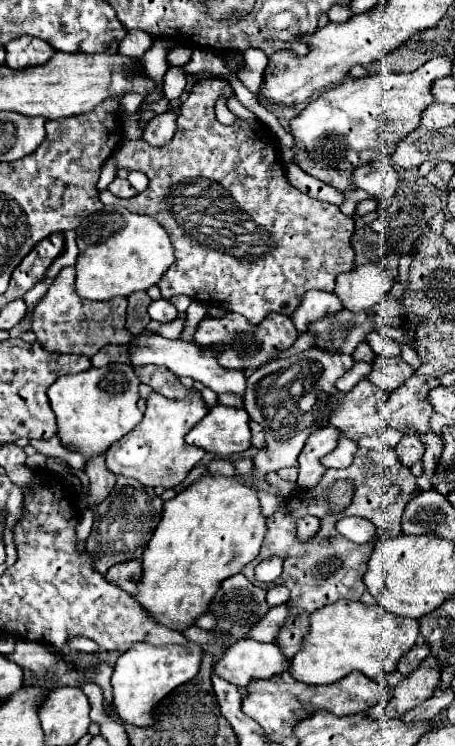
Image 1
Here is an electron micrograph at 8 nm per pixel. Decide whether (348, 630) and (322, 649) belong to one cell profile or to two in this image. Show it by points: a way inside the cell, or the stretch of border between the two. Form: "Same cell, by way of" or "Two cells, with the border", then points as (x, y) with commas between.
Same cell, by way of (325, 647)

